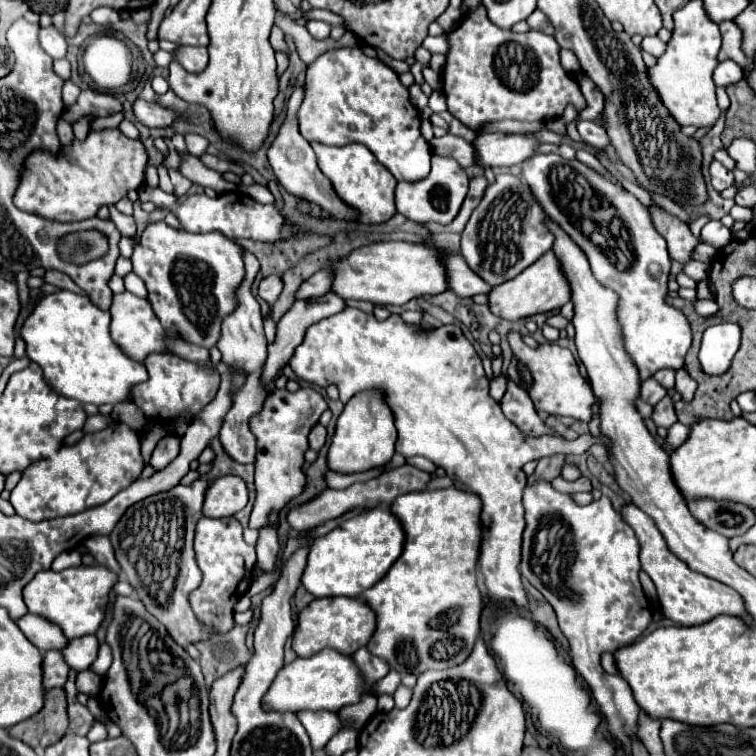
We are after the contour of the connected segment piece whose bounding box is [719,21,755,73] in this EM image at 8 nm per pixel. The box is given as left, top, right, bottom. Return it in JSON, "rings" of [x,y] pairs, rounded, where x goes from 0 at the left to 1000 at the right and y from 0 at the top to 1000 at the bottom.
{"rings":[[[956,28],[951,32],[952,42],[955,46],[954,67],[951,67],[951,81],[967,78],[972,81],[985,97],[996,91],[999,75],[988,75],[980,65],[983,57],[983,44],[978,38],[978,33],[972,28]]]}

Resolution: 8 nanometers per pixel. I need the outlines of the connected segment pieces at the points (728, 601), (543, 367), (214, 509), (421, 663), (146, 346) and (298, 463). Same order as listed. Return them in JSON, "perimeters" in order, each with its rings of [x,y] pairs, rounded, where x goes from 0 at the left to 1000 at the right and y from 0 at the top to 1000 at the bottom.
{"perimeters":[[[[829,665],[821,673],[821,684],[840,702],[840,708],[845,713],[845,721],[848,721],[848,753],[864,766],[864,771],[869,776],[869,790],[872,790],[874,808],[877,808],[877,813],[882,819],[888,819],[896,827],[906,827],[906,829],[935,824],[946,813],[954,813],[954,811],[980,816],[980,819],[985,819],[985,824],[996,821],[993,813],[985,808],[980,787],[975,782],[970,782],[967,776],[956,774],[954,769],[943,769],[943,766],[911,753],[911,747],[906,742],[901,742],[893,731],[885,729],[880,713],[869,702],[866,692],[853,679],[848,679],[845,671]]],[[[673,438],[671,448],[680,471],[692,483],[697,483],[697,488],[702,493],[705,504],[697,512],[697,520],[702,522],[710,544],[721,544],[734,552],[750,549],[750,552],[758,552],[766,557],[782,557],[782,552],[784,552],[782,538],[790,533],[790,525],[782,515],[782,507],[766,493],[766,483],[753,462],[747,462],[737,454],[718,454],[718,456],[702,462],[692,452],[684,438]]],[[[295,628],[271,652],[271,684],[306,684],[327,668],[324,636],[313,628]]],[[[604,644],[552,649],[525,657],[515,671],[530,689],[538,716],[530,737],[517,747],[517,755],[491,779],[480,784],[480,792],[499,813],[499,832],[485,856],[493,866],[509,872],[517,885],[528,890],[557,893],[565,885],[594,885],[612,877],[626,861],[634,840],[634,813],[639,792],[631,776],[631,747],[636,724],[636,660],[628,652],[610,649]]],[[[163,385],[163,388],[155,388],[149,390],[149,401],[147,401],[147,446],[149,451],[179,478],[189,478],[197,467],[218,467],[218,446],[229,446],[229,438],[218,438],[213,433],[213,427],[208,425],[202,409],[200,409],[200,401],[194,396],[187,396],[171,385]]],[[[403,512],[390,520],[380,515],[364,515],[361,522],[353,525],[348,544],[340,554],[332,554],[332,570],[340,578],[340,610],[337,610],[337,647],[340,660],[335,668],[332,700],[345,700],[356,694],[356,684],[361,679],[372,679],[372,673],[398,655],[406,642],[406,631],[401,626],[401,599],[406,597],[406,575],[419,562],[425,546],[433,541],[427,522],[417,515]]]]}

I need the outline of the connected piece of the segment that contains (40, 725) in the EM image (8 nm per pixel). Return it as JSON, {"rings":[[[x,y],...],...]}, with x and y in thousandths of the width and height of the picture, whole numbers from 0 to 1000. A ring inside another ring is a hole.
{"rings":[[[73,909],[62,914],[60,935],[49,946],[15,962],[12,970],[20,978],[28,978],[30,983],[36,983],[49,996],[54,996],[65,985],[75,983],[89,970],[89,962],[91,962],[91,948],[89,948],[86,911]]]}

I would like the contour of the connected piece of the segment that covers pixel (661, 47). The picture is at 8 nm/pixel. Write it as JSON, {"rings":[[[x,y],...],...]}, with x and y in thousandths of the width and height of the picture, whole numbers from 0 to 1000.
{"rings":[[[853,49],[848,54],[848,65],[861,70],[864,75],[874,75],[880,70],[880,57],[872,49]]]}

